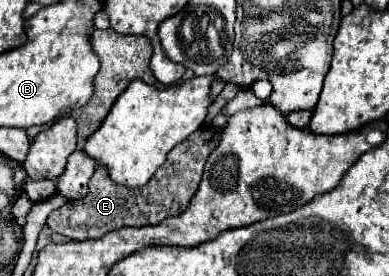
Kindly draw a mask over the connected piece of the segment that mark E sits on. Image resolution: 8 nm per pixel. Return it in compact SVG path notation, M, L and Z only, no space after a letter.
M203 127L195 131L167 155L167 161L157 169L155 177L151 177L149 183L139 189L129 189L113 183L107 169L103 165L97 165L95 175L89 181L89 193L83 199L77 199L75 203L59 211L53 211L47 219L47 225L55 233L65 235L71 241L87 241L87 239L101 239L105 233L125 225L131 227L157 225L167 217L179 215L195 195L203 175L205 161L209 153L217 147L217 141L219 133L213 127Z

